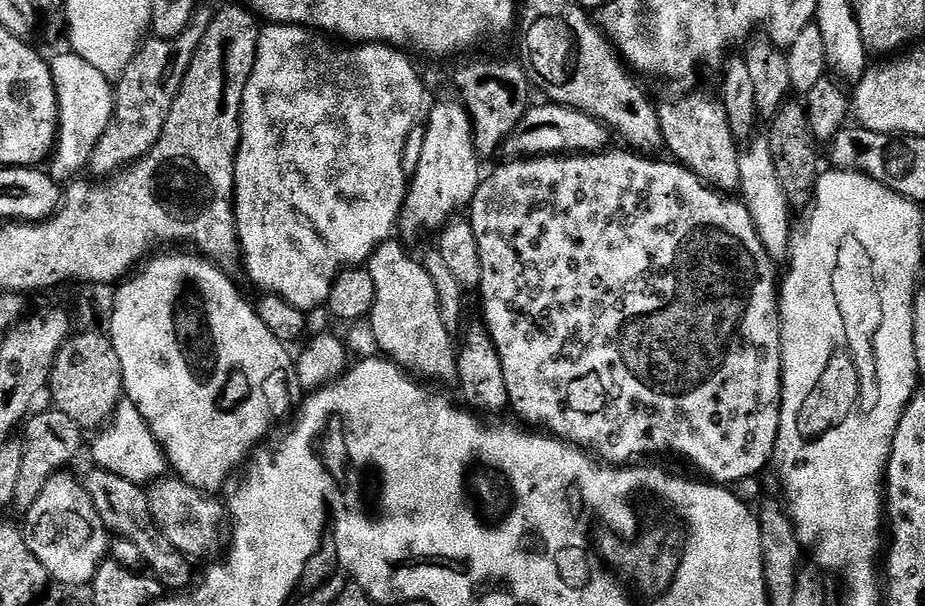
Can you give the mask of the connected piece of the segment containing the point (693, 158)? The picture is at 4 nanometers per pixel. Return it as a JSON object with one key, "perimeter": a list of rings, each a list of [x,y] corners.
{"perimeter":[[[684,92],[681,96],[668,96],[659,101],[658,118],[662,122],[662,134],[667,151],[673,152],[675,163],[689,168],[697,178],[721,194],[736,194],[740,190],[740,153],[736,148],[738,138],[730,130],[726,106],[719,95],[711,96],[708,92]]]}

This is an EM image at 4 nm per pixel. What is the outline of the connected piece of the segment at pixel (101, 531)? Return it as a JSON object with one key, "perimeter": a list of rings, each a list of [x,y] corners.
{"perimeter":[[[66,470],[56,472],[42,487],[34,506],[23,517],[22,527],[27,546],[59,585],[66,584],[70,588],[89,585],[109,551],[110,533],[90,494],[83,483]]]}

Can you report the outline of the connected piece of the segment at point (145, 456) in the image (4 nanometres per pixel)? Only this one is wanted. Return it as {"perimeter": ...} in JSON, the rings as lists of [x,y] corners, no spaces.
{"perimeter":[[[122,400],[112,419],[95,436],[97,438],[92,446],[93,463],[108,473],[141,486],[151,485],[167,475],[167,460],[160,443],[131,401]]]}

